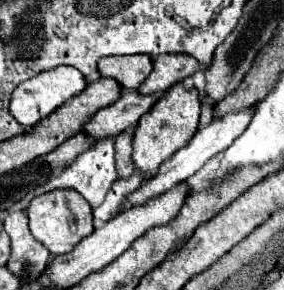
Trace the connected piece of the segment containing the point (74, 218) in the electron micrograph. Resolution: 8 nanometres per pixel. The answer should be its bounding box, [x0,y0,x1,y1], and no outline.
[27,190,93,256]

